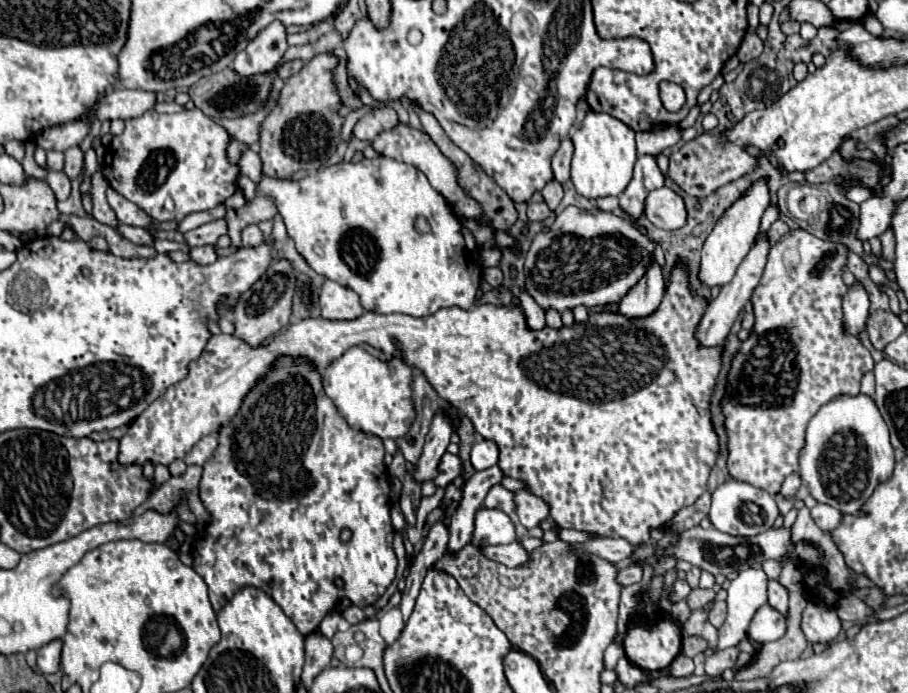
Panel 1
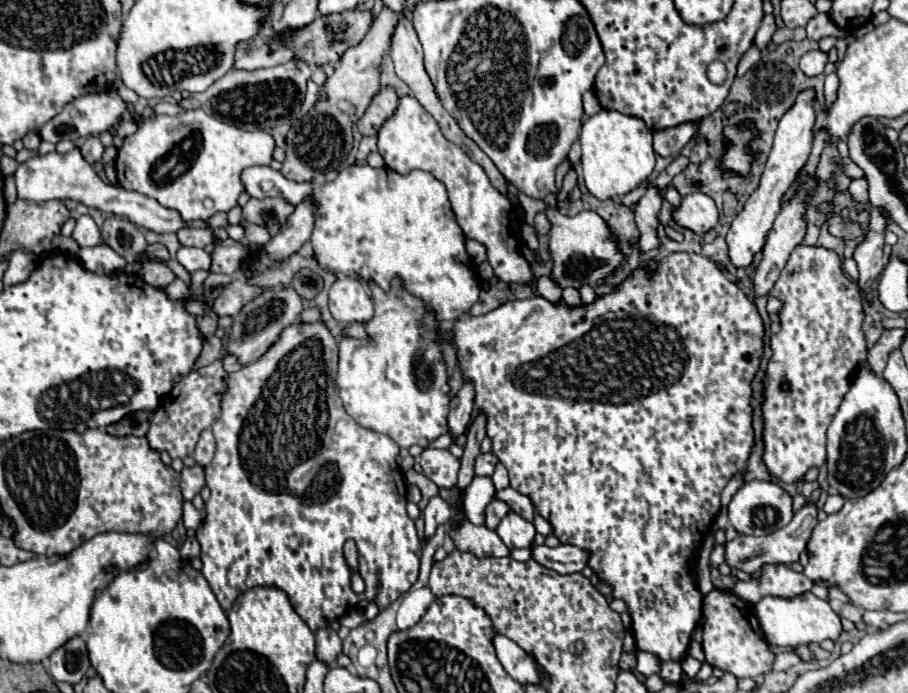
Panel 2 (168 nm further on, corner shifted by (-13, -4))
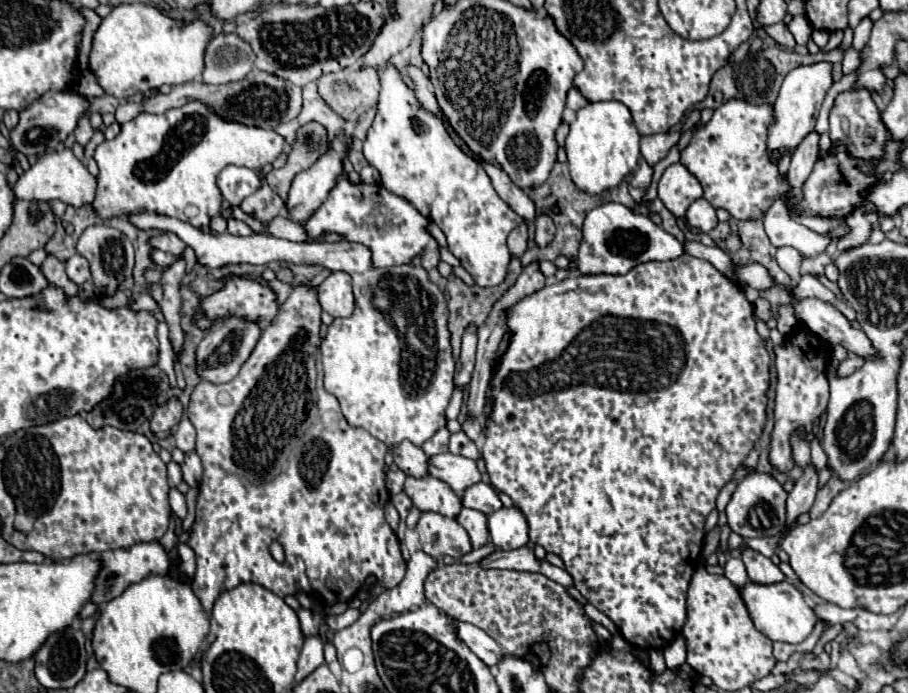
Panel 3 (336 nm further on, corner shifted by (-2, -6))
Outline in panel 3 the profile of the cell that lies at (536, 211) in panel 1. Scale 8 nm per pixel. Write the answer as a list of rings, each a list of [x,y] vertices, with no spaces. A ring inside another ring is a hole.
[[[521,224],[517,226],[509,238],[507,238],[507,246],[509,246],[509,252],[513,258],[521,258],[523,252],[527,250],[527,226]]]

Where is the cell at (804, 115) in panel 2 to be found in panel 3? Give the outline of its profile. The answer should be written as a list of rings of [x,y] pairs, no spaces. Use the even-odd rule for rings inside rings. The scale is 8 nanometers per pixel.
[[[815,62],[809,66],[793,68],[785,76],[785,82],[781,84],[779,96],[775,100],[775,124],[771,126],[769,140],[767,140],[767,146],[771,150],[773,160],[779,160],[785,150],[793,152],[799,146],[799,142],[815,128],[823,98],[833,84],[831,70],[833,70],[831,62]]]

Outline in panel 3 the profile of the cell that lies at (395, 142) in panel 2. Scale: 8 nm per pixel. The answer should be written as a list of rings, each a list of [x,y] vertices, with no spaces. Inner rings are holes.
[[[383,64],[377,74],[381,94],[377,116],[363,144],[367,162],[381,172],[381,182],[391,194],[413,202],[421,214],[445,232],[449,250],[477,286],[501,284],[511,260],[507,234],[523,218],[497,196],[485,170],[453,142],[445,124],[429,110],[421,110],[417,96],[393,64]]]

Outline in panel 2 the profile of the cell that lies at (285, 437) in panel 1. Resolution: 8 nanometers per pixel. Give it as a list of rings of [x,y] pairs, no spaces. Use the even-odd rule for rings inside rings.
[[[296,322],[294,326],[288,326],[280,334],[280,340],[258,362],[248,364],[242,370],[232,372],[228,376],[228,390],[226,390],[224,400],[222,400],[222,416],[212,426],[212,432],[214,432],[218,448],[216,448],[216,454],[214,454],[214,460],[210,462],[210,466],[204,468],[206,476],[208,476],[208,488],[210,488],[212,496],[206,502],[206,520],[196,530],[196,538],[198,538],[200,546],[202,546],[202,556],[200,556],[202,562],[204,562],[202,574],[208,580],[212,592],[216,594],[220,606],[226,612],[232,608],[236,598],[240,594],[244,594],[246,590],[250,590],[254,586],[274,586],[274,588],[280,588],[280,590],[284,590],[288,594],[288,598],[292,602],[292,608],[310,626],[310,630],[316,632],[320,628],[330,626],[330,622],[342,618],[360,600],[378,602],[380,610],[388,608],[400,594],[408,592],[412,588],[412,584],[416,582],[416,578],[418,578],[418,566],[420,566],[422,550],[420,550],[420,540],[416,536],[414,522],[406,514],[406,484],[404,484],[404,476],[402,476],[398,460],[396,460],[400,448],[390,436],[374,432],[374,430],[368,430],[368,428],[362,428],[360,424],[356,424],[356,420],[352,420],[344,410],[338,412],[336,424],[334,424],[334,416],[330,418],[330,410],[332,410],[330,406],[336,400],[336,370],[338,370],[338,344],[336,344],[334,336],[328,332],[328,328],[322,322],[314,322],[314,324]],[[258,464],[262,466],[260,472],[256,468]],[[266,466],[270,466],[270,468],[266,468]],[[288,486],[292,486],[292,488],[288,488]],[[402,496],[404,496],[404,504],[402,504]],[[348,538],[352,538],[356,542],[356,546],[358,546],[360,576],[366,582],[364,594],[354,594],[352,588],[350,588],[352,570],[346,564],[344,554],[342,554],[342,546],[344,546],[344,542]]]

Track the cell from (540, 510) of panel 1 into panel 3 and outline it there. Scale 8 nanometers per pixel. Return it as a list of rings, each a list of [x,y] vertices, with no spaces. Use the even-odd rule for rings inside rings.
[[[479,482],[479,484],[469,486],[469,490],[465,490],[461,494],[461,504],[465,508],[479,510],[479,512],[483,512],[487,516],[501,508],[501,500],[497,498],[497,492],[487,482]]]

